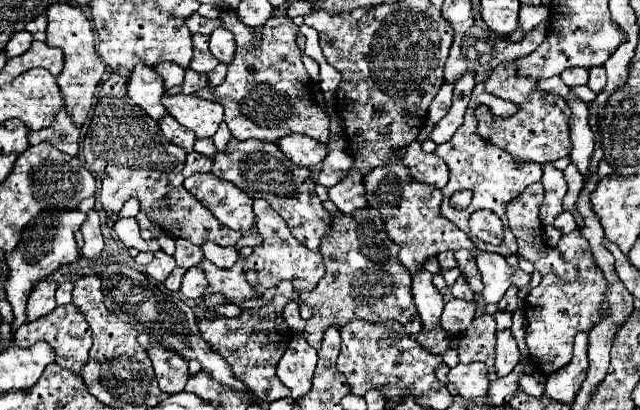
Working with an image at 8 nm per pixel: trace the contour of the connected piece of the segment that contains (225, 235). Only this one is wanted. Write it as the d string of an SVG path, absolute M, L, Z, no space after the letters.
M109 75L107 81L101 83L97 105L83 139L83 159L87 169L101 179L99 201L107 215L119 213L129 197L139 197L141 229L159 225L169 235L189 239L195 245L213 241L223 247L233 247L243 235L221 225L221 221L183 187L185 177L181 171L185 157L187 153L169 143L159 125L139 105L133 105L127 95L125 77Z

